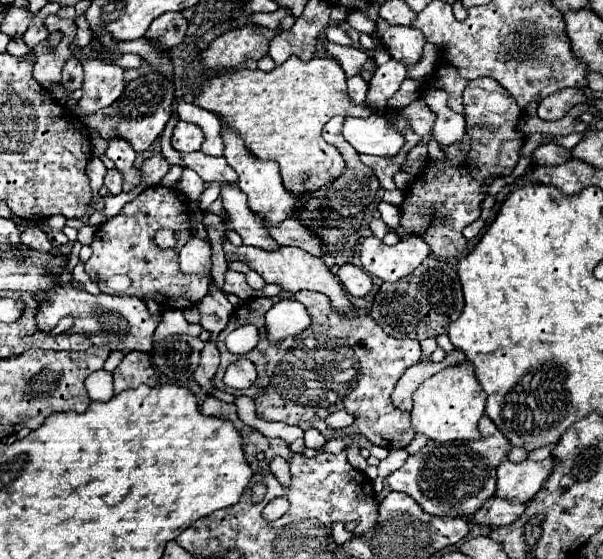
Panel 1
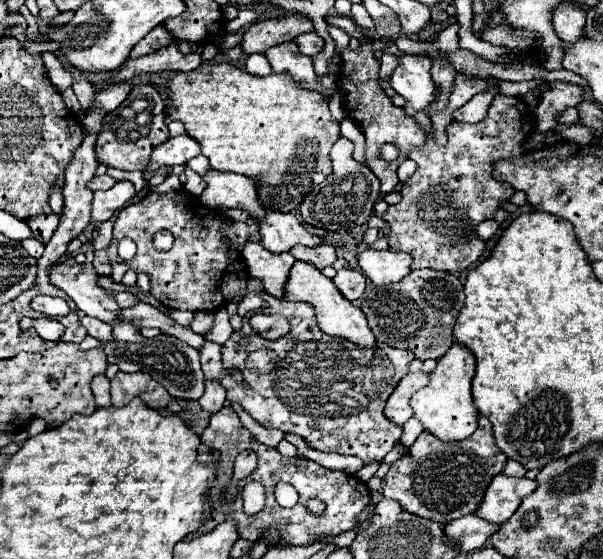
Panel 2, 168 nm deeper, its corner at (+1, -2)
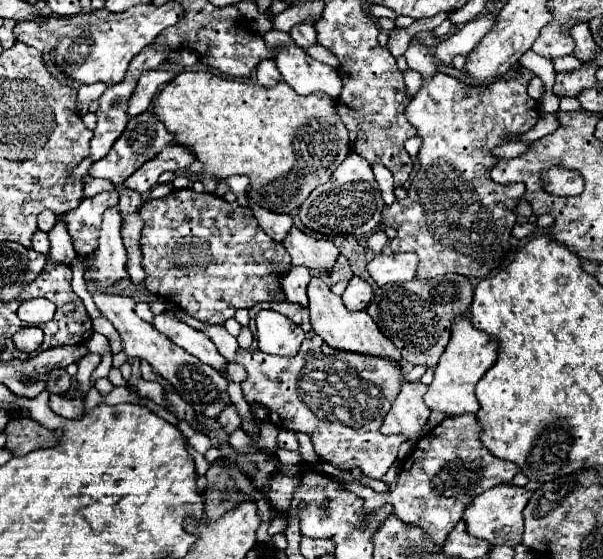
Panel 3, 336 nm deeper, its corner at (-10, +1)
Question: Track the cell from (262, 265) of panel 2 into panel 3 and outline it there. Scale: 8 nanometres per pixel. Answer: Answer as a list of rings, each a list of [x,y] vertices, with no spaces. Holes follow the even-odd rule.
[[[292,267],[290,271],[276,275],[282,293],[286,295],[286,299],[290,303],[300,303],[300,305],[308,305],[308,297],[306,297],[306,285],[310,281],[310,269],[308,267]]]

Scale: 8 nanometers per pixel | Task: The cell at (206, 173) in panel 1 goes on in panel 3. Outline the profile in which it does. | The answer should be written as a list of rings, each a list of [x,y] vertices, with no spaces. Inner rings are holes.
[[[248,197],[248,203],[250,203],[250,209],[254,211],[254,217],[258,219],[260,227],[276,241],[282,241],[288,233],[288,227],[292,227],[292,217],[290,215],[284,215],[284,213],[272,213],[268,209],[262,209],[258,207],[250,197]]]

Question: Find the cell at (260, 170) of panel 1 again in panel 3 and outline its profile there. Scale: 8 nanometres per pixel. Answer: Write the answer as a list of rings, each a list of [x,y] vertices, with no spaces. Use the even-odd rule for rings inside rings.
[[[296,225],[288,231],[282,245],[290,253],[292,265],[306,265],[310,269],[320,269],[322,273],[330,271],[332,261],[336,261],[340,255],[338,247],[332,241],[314,239],[300,231]]]

